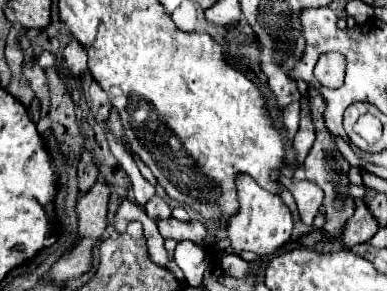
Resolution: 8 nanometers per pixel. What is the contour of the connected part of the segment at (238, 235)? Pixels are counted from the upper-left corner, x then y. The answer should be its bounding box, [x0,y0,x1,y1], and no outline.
[227,174,293,256]

